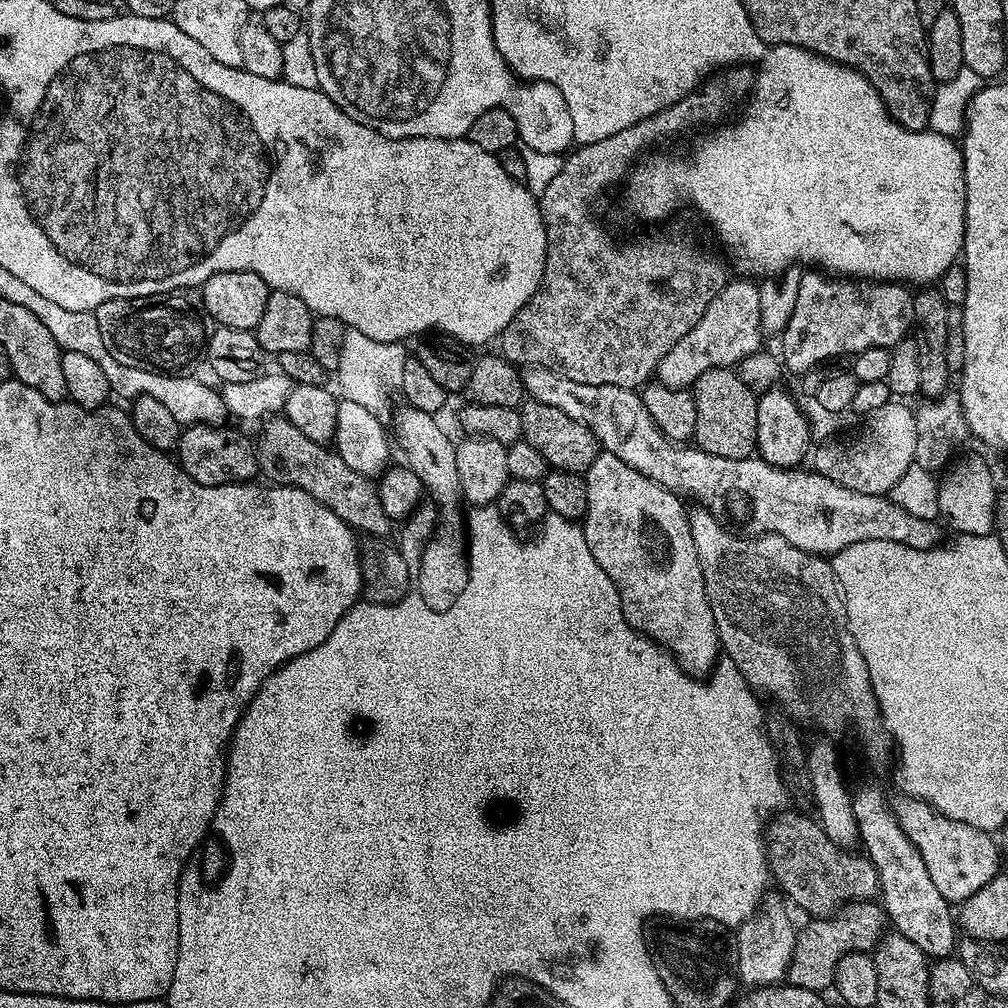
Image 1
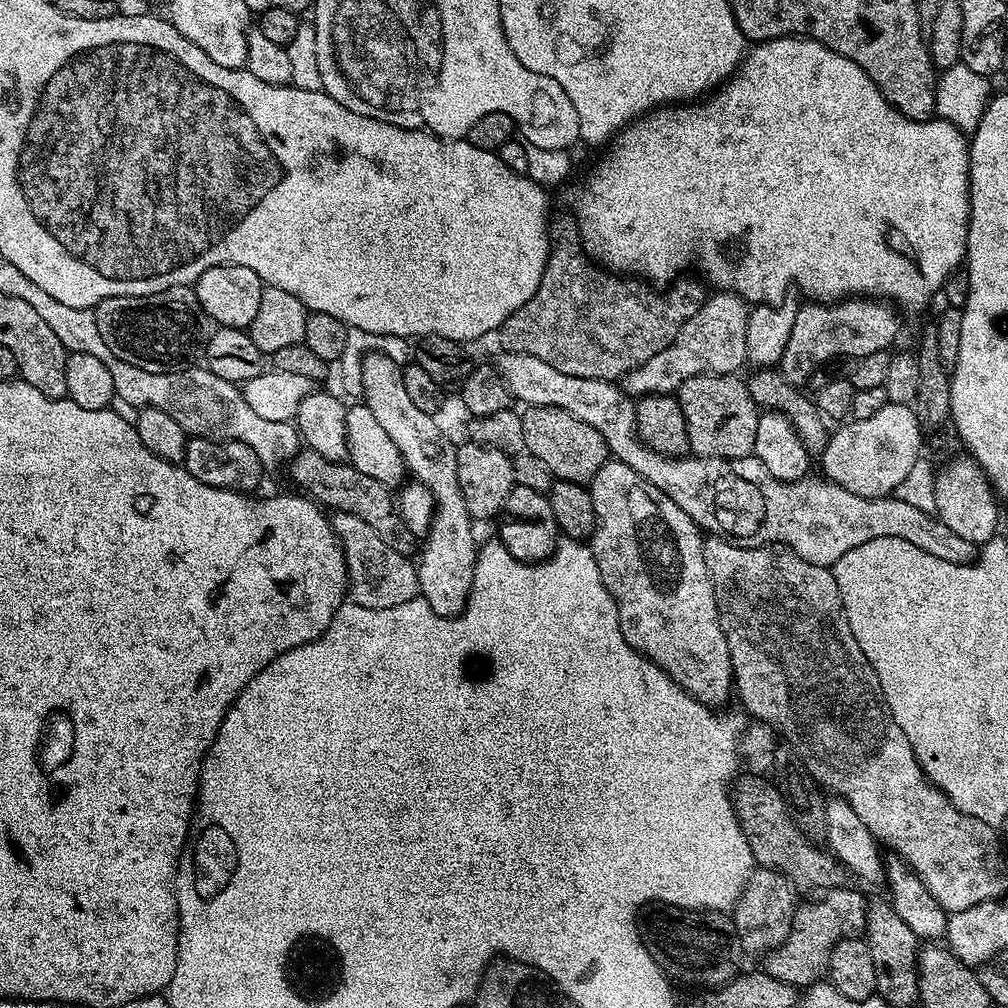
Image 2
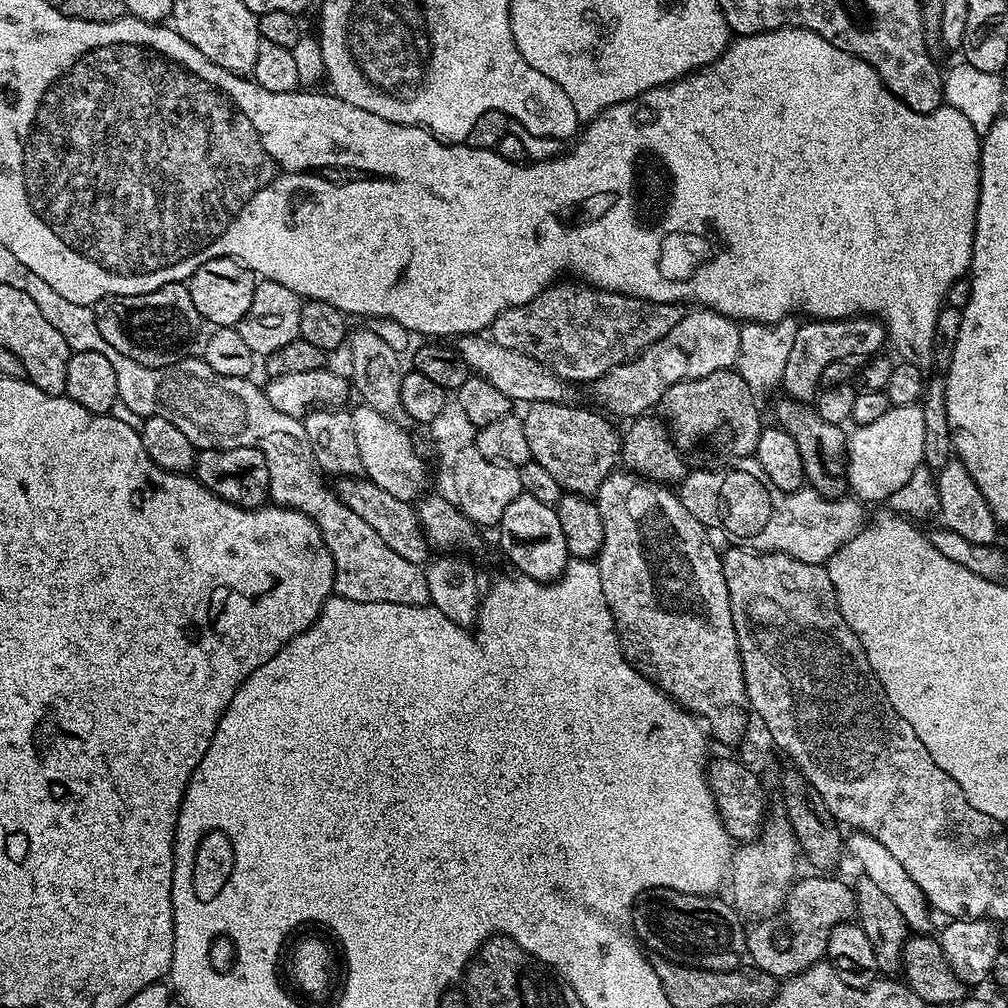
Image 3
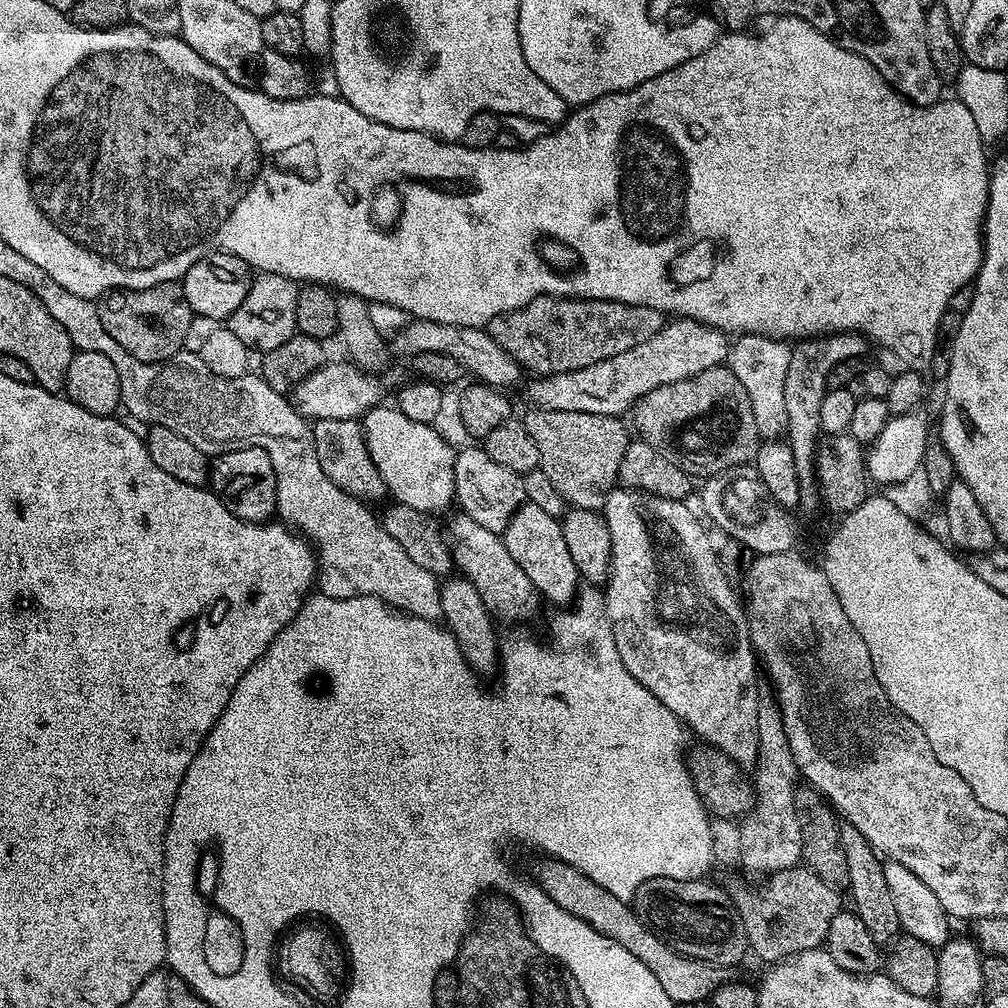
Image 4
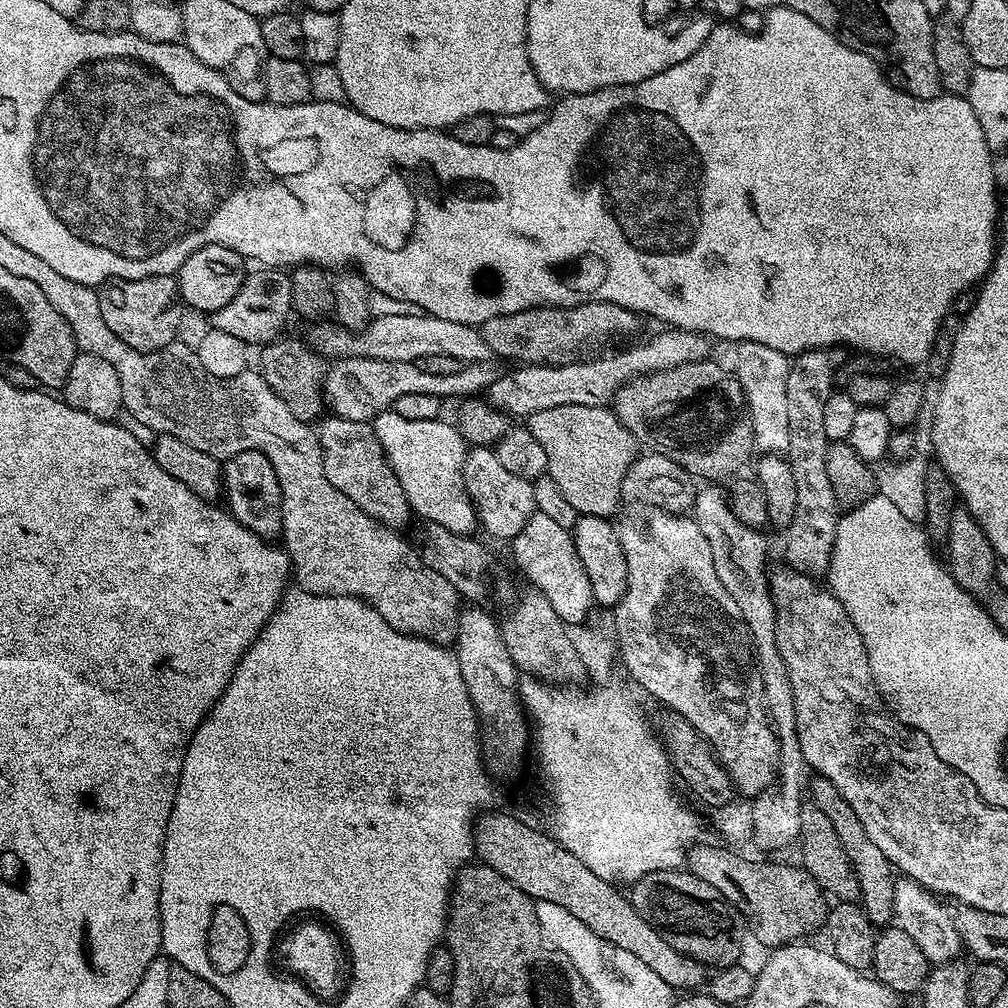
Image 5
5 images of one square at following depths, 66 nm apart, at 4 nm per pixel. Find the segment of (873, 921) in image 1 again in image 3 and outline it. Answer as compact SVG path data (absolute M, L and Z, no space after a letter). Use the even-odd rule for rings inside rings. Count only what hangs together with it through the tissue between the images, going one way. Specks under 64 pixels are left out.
M832 874L812 875L816 876L808 876L805 880L800 878L793 883L788 899L785 900L783 909L775 921L775 924L777 923L776 932L754 932L754 930L748 932L747 959L755 967L766 970L766 974L777 978L787 978L796 976L800 972L805 972L810 966L821 963L828 954L830 934L839 924L851 921L855 917L856 893L851 883L843 884L842 881L835 880Z

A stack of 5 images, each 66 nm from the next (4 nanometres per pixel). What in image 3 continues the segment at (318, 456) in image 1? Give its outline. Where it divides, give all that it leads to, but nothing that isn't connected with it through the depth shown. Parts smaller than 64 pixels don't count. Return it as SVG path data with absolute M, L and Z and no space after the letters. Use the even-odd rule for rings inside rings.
M359 475L337 479L334 491L342 502L346 502L346 506L350 506L350 510L354 510L354 514L358 514L358 518L362 518L362 522L370 525L374 534L378 534L378 538L386 542L386 546L390 546L390 550L394 550L394 554L406 558L406 562L419 565L423 565L429 559L430 541L424 534L424 527L420 524L416 508L409 501L394 498L394 494L386 494L382 486Z

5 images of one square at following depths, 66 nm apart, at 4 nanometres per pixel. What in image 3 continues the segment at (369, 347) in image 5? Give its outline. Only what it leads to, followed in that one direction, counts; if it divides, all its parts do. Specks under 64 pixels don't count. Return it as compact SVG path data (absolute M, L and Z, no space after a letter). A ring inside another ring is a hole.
M484 334L462 336L455 341L456 353L466 362L469 373L486 378L493 383L506 398L513 402L564 402L569 399L569 385L558 374L554 374L542 362L530 358L530 354L522 354L518 350L506 350L506 346L498 346Z

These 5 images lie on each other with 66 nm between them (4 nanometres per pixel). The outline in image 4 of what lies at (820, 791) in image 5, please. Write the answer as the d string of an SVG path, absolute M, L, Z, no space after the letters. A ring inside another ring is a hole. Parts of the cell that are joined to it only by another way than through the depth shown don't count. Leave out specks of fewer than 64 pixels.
M847 822L840 825L840 845L842 854L846 854L846 866L848 867L848 882L846 891L852 895L851 907L858 918L866 925L866 930L870 930L870 938L881 946L888 946L901 935L901 928L898 920L897 909L893 899L890 898L889 887L886 886L886 877L883 874L885 861L881 859L875 848L853 824Z

